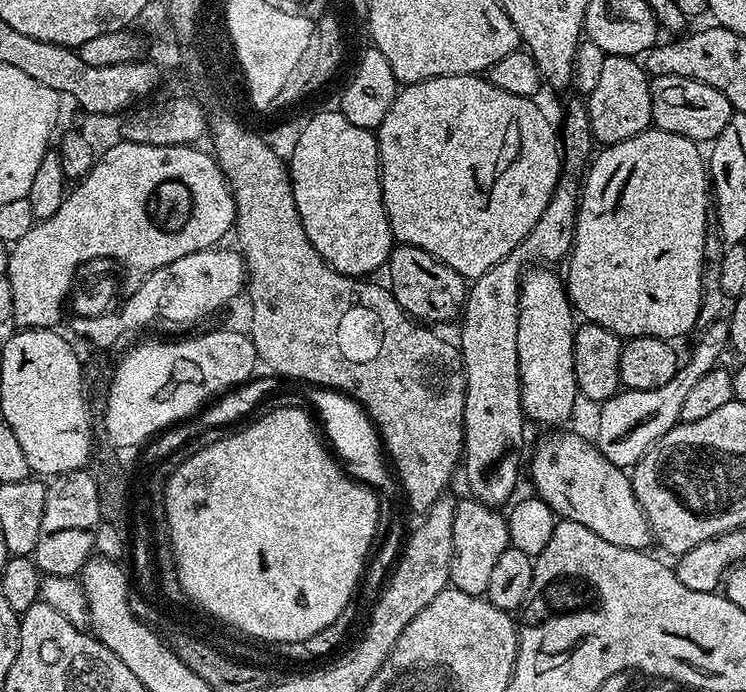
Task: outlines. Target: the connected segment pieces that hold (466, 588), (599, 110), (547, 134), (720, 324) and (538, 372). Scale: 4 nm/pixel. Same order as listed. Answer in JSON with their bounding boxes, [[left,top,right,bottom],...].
[[450,498,509,596],[586,56,652,145],[378,74,562,278],[594,319,729,470],[518,266,578,426]]

